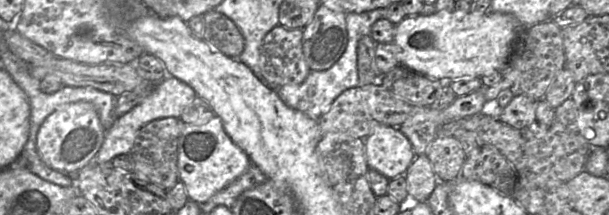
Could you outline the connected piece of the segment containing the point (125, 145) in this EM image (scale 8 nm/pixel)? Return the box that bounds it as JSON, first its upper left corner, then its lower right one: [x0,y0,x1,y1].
[86,73,196,168]

